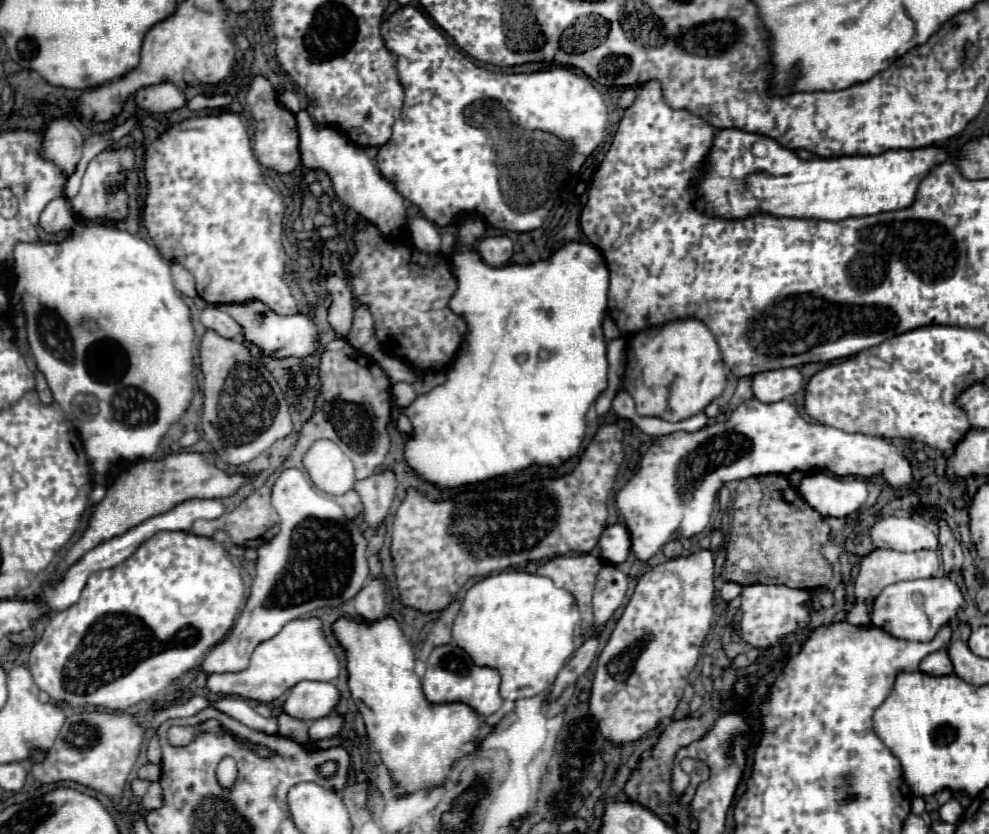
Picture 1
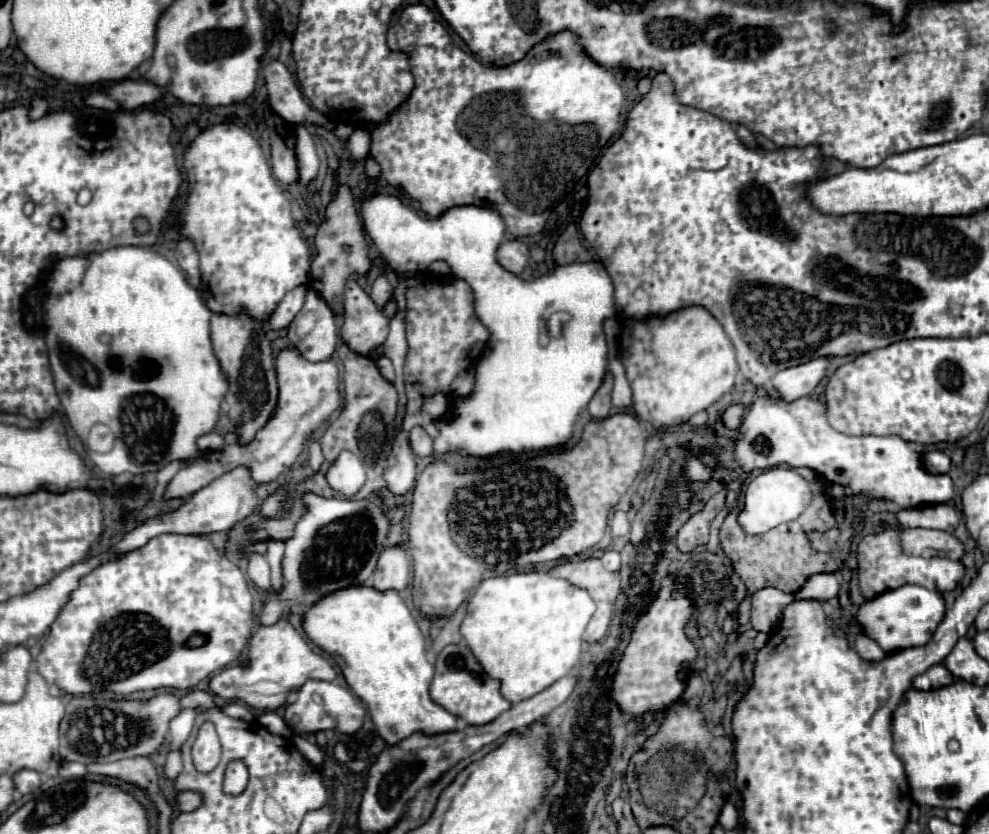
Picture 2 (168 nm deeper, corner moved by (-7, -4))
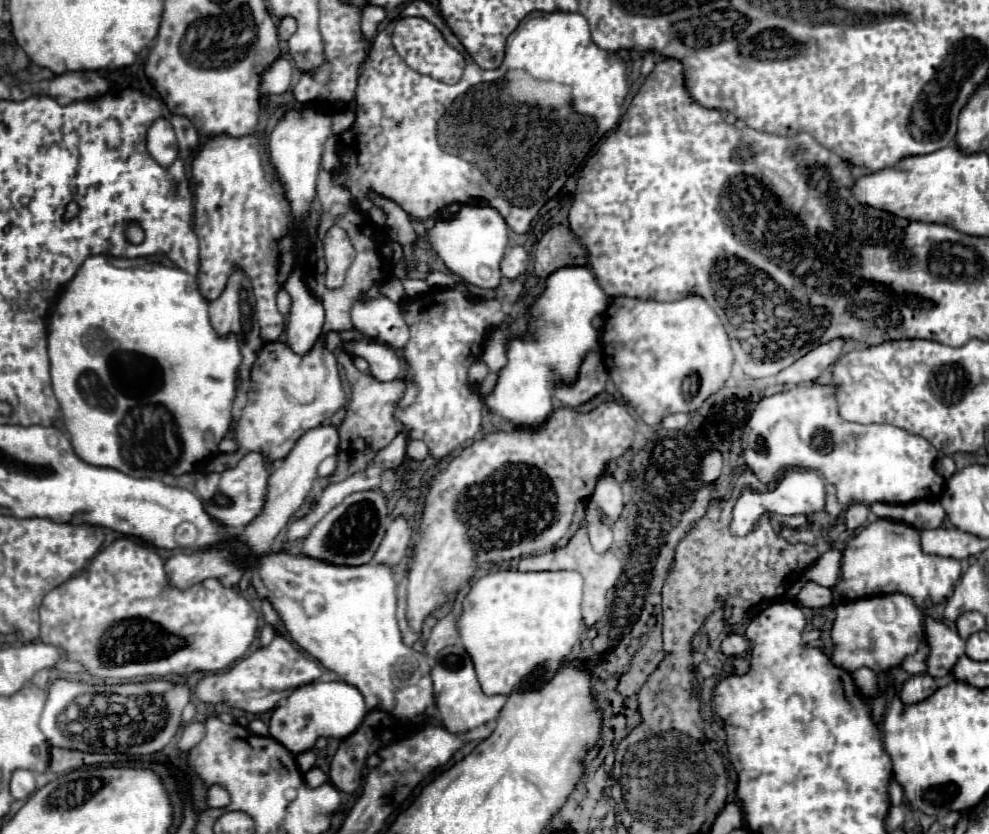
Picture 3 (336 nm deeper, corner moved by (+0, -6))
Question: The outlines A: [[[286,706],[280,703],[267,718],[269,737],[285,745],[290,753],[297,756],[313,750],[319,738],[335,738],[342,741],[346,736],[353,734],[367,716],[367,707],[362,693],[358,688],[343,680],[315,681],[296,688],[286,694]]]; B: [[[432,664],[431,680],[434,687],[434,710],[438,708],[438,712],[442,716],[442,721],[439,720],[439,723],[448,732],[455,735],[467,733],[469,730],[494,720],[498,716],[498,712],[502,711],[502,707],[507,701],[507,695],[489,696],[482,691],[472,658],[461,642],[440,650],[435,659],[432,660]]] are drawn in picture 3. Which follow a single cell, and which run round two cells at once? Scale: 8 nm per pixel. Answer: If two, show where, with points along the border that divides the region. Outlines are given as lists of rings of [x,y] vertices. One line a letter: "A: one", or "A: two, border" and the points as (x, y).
A: one
B: one

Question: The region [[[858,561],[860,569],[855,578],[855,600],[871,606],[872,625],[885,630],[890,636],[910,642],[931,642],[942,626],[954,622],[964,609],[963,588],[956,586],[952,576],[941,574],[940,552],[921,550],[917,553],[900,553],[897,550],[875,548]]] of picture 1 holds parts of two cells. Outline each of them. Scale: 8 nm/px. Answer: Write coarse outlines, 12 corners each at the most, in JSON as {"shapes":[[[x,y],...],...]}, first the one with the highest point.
{"shapes":[[[875,548],[858,561],[856,601],[941,574],[940,552]],[[952,576],[907,580],[880,591],[872,625],[931,642],[964,609]]]}

